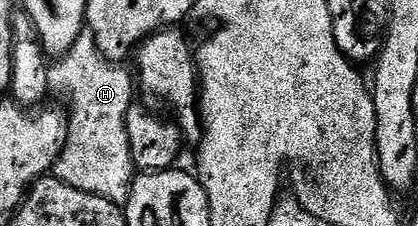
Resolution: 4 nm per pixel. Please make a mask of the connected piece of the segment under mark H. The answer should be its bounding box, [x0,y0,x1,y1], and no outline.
[48,29,137,204]

